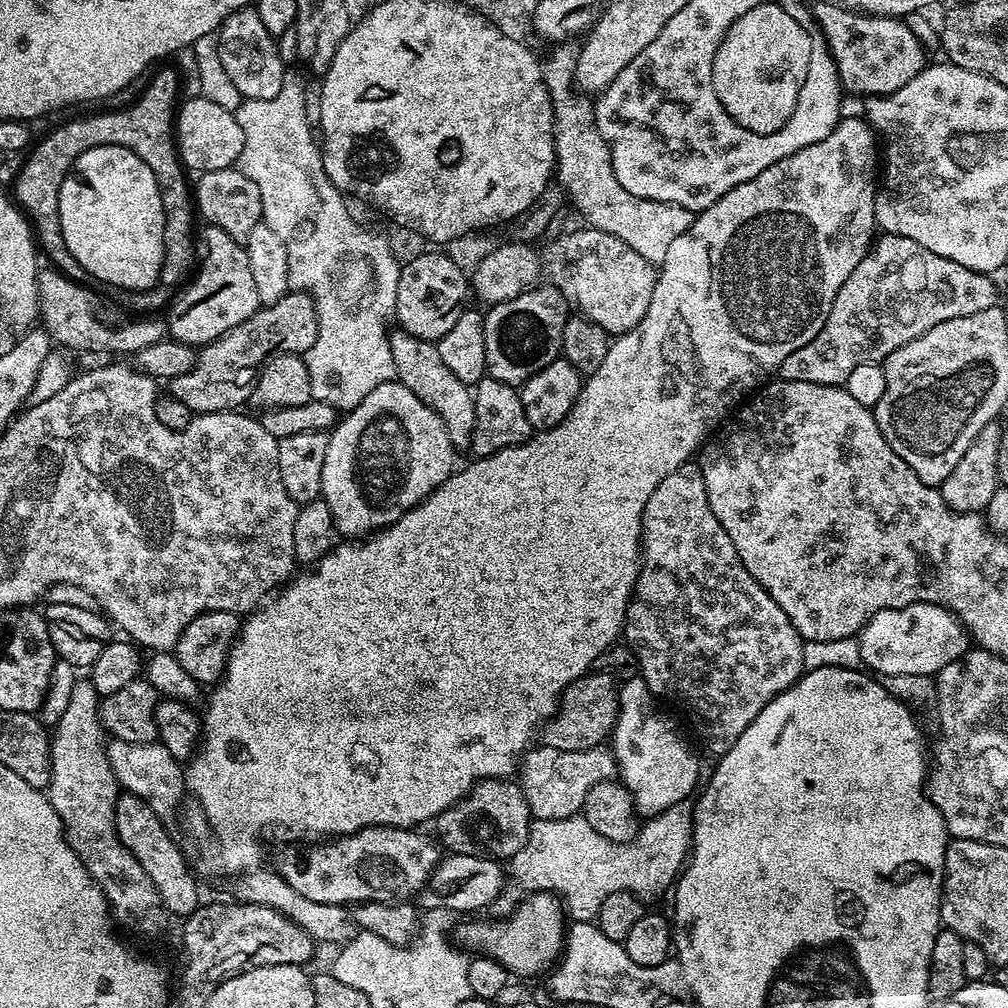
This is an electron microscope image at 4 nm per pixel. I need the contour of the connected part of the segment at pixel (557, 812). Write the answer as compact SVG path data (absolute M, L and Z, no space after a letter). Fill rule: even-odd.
M533 747L524 753L518 768L518 790L526 798L528 809L537 820L558 820L577 815L583 809L590 786L617 775L616 758L607 747L590 750L554 750Z

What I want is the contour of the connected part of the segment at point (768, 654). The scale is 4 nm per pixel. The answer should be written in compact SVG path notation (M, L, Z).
M695 463L684 464L678 470L674 470L674 474L666 474L666 478L658 482L658 490L654 490L654 494L650 494L650 502L646 502L642 530L644 534L640 573L632 591L632 600L624 615L623 639L628 647L634 650L640 663L639 679L646 682L653 696L661 701L669 700L670 703L677 704L684 711L685 718L692 723L693 730L700 735L701 742L710 751L716 752L712 754L723 754L730 751L734 742L738 742L738 738L742 738L746 726L750 726L750 722L754 722L754 718L762 714L764 707L774 697L785 692L790 685L800 679L805 671L804 645L798 630L794 630L790 618L782 614L782 606L778 606L778 602L774 602L774 598L770 598L770 594L762 590L762 586L752 577L750 570L742 566L742 558L738 558L738 550L734 550L734 542L730 542L730 534L722 530L722 522L718 522L718 518L714 518L714 510L710 510L710 502L706 498L706 482Z

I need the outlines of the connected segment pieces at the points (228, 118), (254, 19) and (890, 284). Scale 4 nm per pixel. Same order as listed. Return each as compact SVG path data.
M189 96L179 105L174 125L176 151L180 153L180 162L185 169L193 173L213 172L231 168L242 154L242 126L238 126L236 113L222 110L205 96Z
M249 6L239 8L237 12L231 12L218 29L219 53L222 54L222 66L226 69L226 74L230 77L230 82L238 86L241 97L244 100L265 100L266 98L275 98L278 90L282 90L284 85L284 73L286 66L276 49L276 40L262 26L262 18L256 13L255 7Z
M881 237L838 290L822 330L782 361L779 379L844 386L856 367L883 365L889 356L907 349L934 326L997 307L996 284L991 275L958 266L958 262L918 246L910 238Z

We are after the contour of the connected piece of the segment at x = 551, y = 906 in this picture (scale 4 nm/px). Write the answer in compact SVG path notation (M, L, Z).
M533 892L505 920L472 918L458 932L459 938L472 950L493 956L506 966L513 977L547 973L560 959L566 935L566 913L561 901L551 892Z

